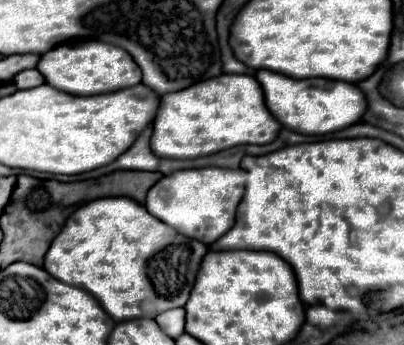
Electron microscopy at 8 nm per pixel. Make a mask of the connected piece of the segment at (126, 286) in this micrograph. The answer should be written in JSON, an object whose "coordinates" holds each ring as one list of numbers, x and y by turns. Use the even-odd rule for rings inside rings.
{"coordinates":[[99,198,79,206,67,218,63,232,53,240,45,256,43,268,53,278,93,294,115,322,123,322,133,318,155,318,165,310,185,306,207,250,203,242,179,234,131,198]]}

